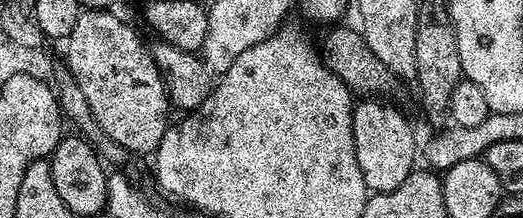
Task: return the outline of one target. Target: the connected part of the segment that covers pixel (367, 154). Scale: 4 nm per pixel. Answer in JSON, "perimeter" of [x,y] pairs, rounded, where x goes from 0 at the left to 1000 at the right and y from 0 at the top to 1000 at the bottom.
{"perimeter":[[[696,450],[675,491],[673,592],[677,596],[677,688],[685,725],[685,780],[700,835],[706,885],[744,881],[769,835],[797,766],[799,661],[788,610],[788,569],[734,450]]]}

